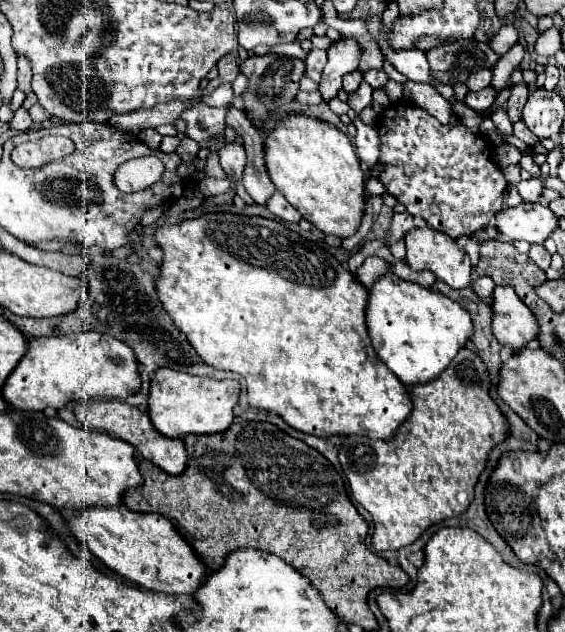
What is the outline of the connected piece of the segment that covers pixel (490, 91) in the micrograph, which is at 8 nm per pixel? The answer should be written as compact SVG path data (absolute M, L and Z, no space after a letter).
M486 88L480 92L468 92L464 98L464 104L476 112L485 112L494 102L498 92L494 88Z

